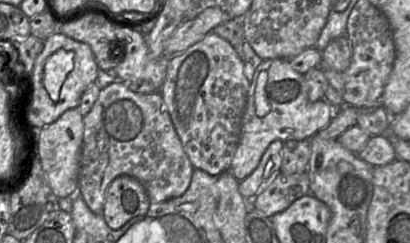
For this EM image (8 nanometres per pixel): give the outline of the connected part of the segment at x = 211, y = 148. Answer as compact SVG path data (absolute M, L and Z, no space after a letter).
M209 32L201 41L183 53L167 57L169 57L167 75L159 91L190 162L194 168L212 176L230 171L232 158L240 139L242 117L251 83L244 74L244 61L228 41L213 32Z

